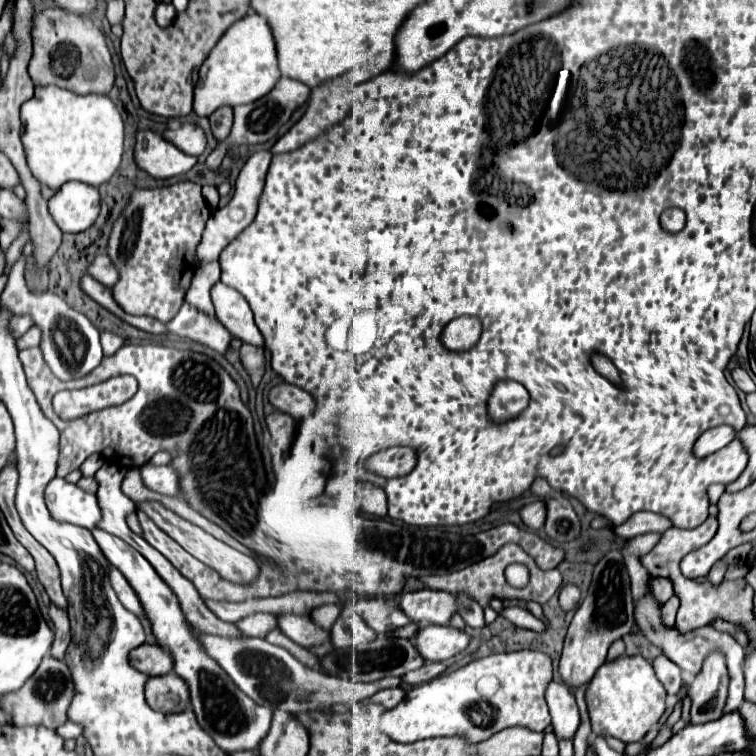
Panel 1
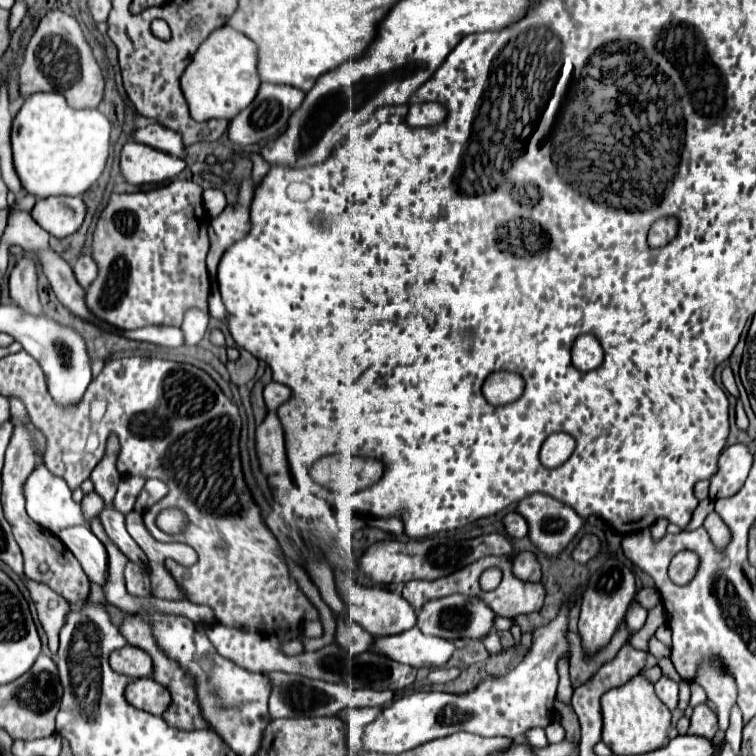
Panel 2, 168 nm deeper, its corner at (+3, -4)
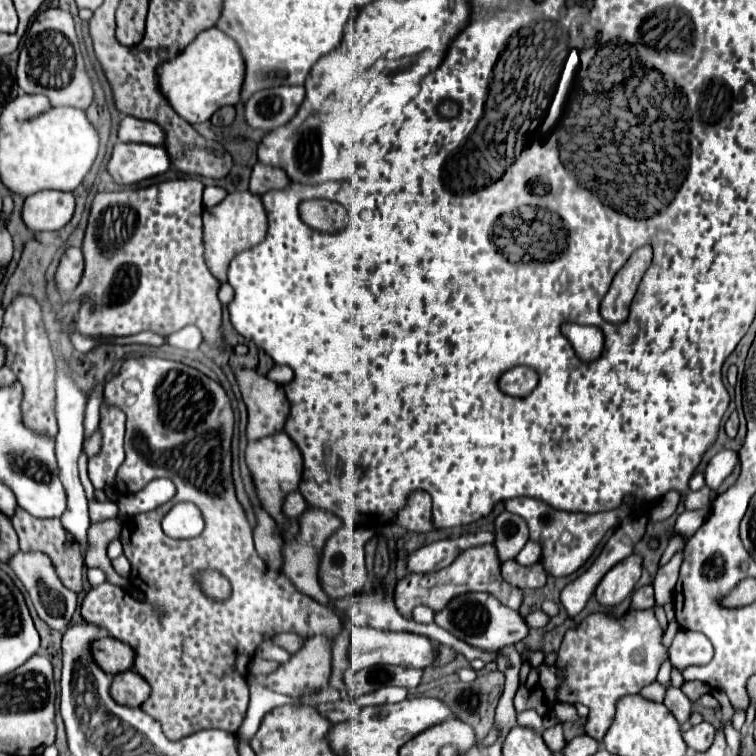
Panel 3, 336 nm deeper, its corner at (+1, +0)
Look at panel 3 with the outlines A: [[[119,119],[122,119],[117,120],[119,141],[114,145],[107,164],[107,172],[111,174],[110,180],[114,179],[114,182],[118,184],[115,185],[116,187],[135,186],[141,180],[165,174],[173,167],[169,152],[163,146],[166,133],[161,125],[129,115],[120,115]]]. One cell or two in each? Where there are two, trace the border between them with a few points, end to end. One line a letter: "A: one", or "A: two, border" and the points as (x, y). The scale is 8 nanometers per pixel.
A: two, border (119, 141), (144, 142), (162, 146)

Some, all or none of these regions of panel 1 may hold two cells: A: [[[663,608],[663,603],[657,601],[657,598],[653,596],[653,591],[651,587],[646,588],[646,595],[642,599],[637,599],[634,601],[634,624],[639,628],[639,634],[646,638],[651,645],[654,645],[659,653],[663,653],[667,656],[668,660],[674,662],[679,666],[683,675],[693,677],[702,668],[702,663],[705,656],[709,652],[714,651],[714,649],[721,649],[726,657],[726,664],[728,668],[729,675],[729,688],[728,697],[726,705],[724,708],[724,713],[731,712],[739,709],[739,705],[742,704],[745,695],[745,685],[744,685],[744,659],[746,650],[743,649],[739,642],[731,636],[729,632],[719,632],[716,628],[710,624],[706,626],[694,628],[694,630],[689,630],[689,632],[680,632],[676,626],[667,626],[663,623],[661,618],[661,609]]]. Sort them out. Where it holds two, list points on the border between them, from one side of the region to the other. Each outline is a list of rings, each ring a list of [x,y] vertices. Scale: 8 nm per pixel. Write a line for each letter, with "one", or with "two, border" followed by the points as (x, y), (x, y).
A: one

